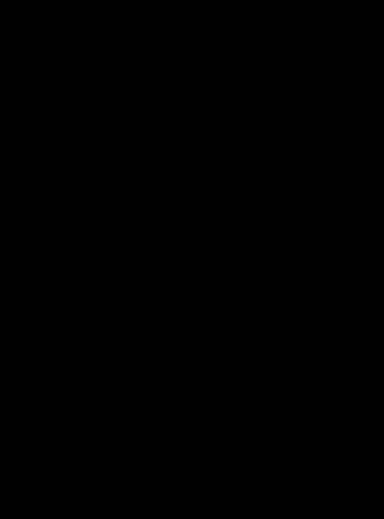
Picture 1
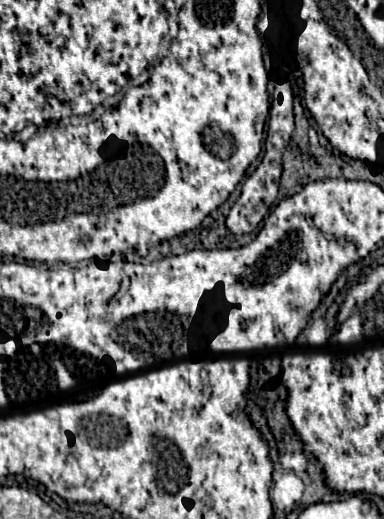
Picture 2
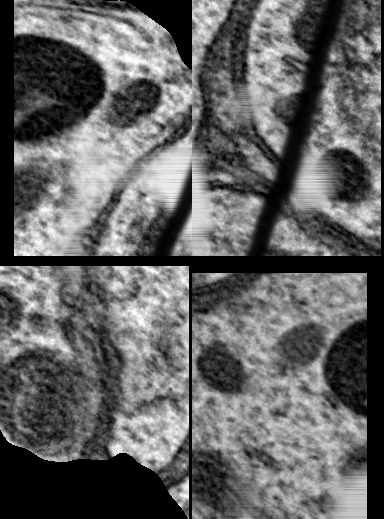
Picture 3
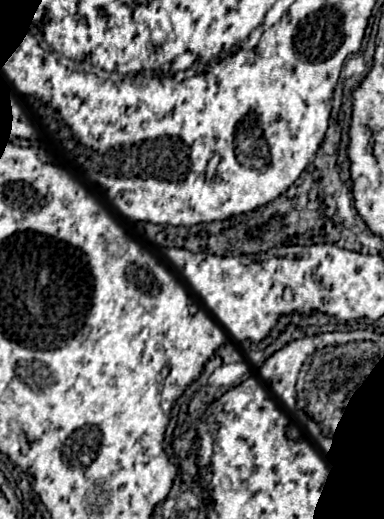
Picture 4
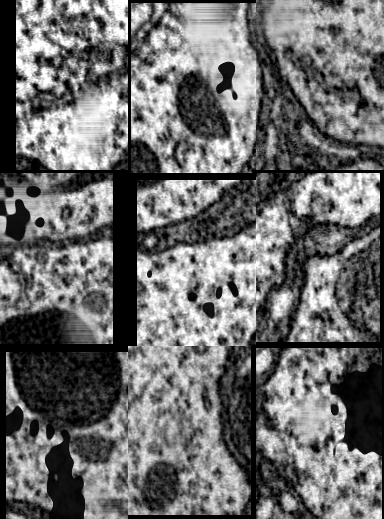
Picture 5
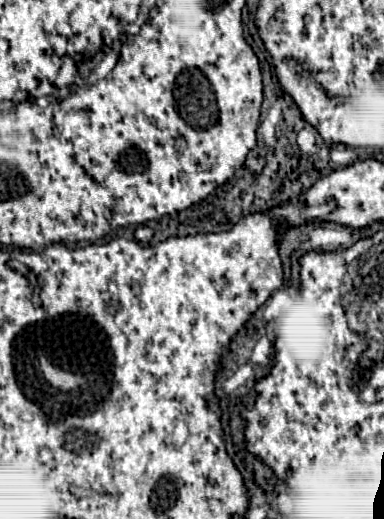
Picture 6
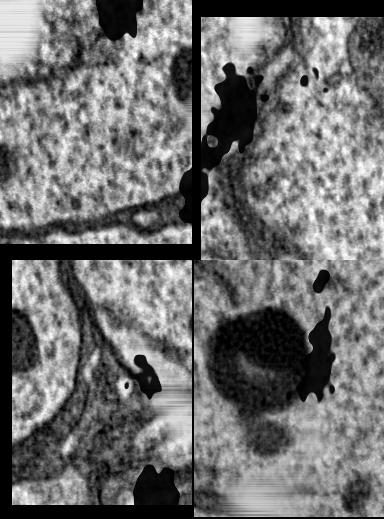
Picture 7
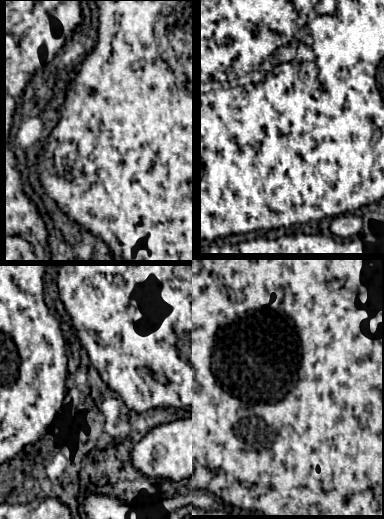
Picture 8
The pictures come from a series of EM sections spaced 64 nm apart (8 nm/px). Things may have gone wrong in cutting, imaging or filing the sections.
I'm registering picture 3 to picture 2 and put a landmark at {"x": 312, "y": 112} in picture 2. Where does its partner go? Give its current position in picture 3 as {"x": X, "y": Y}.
{"x": 246, "y": 196}

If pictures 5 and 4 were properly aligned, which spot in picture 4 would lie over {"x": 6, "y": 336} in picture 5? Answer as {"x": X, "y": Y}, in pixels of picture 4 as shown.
{"x": 20, "y": 245}

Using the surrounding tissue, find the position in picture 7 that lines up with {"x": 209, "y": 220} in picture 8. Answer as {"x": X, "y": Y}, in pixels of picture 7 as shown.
{"x": 9, "y": 211}

